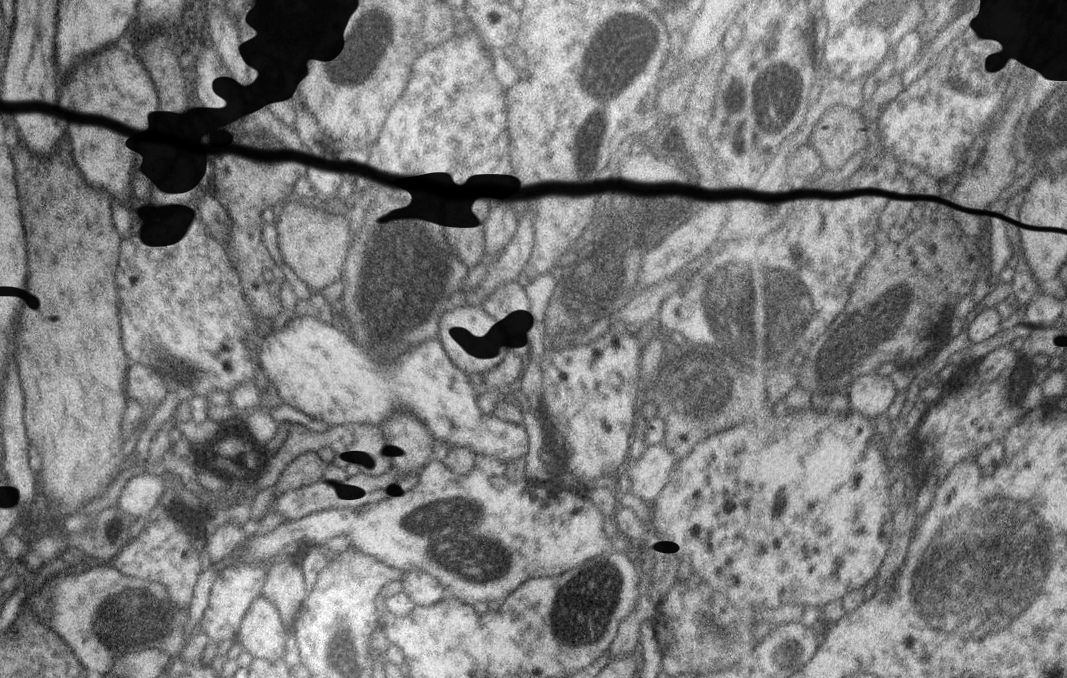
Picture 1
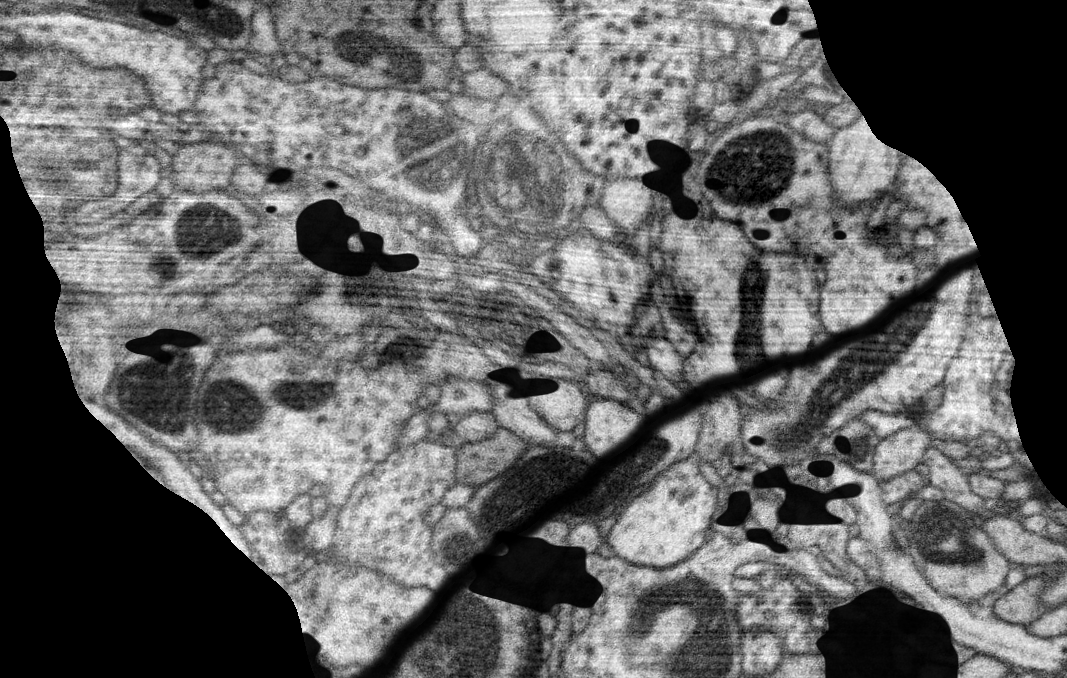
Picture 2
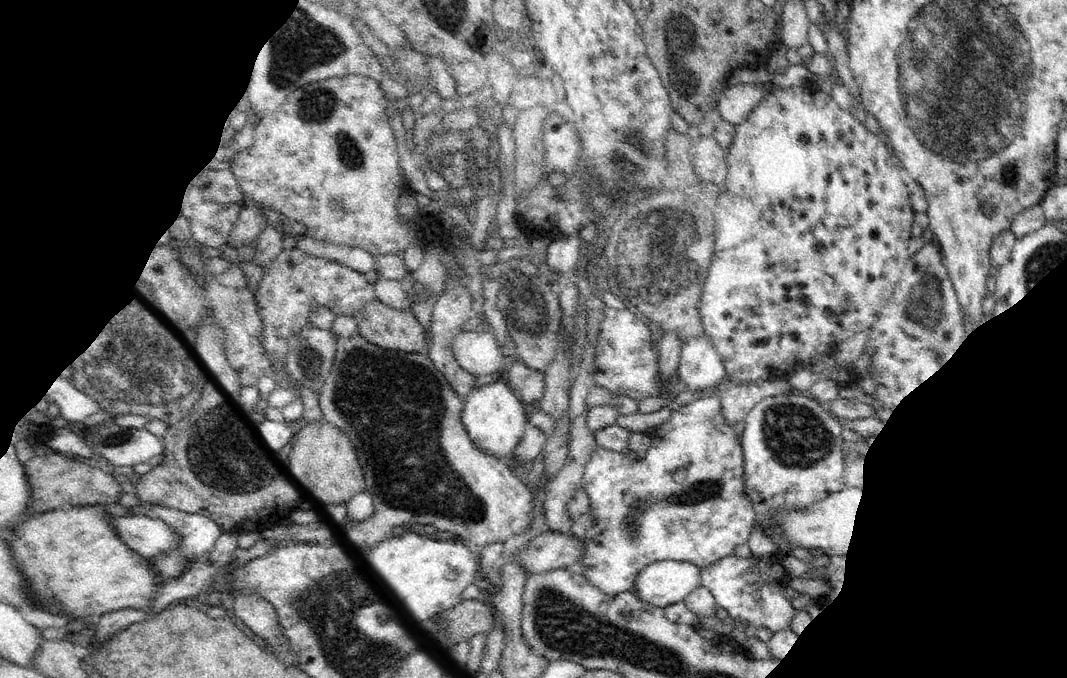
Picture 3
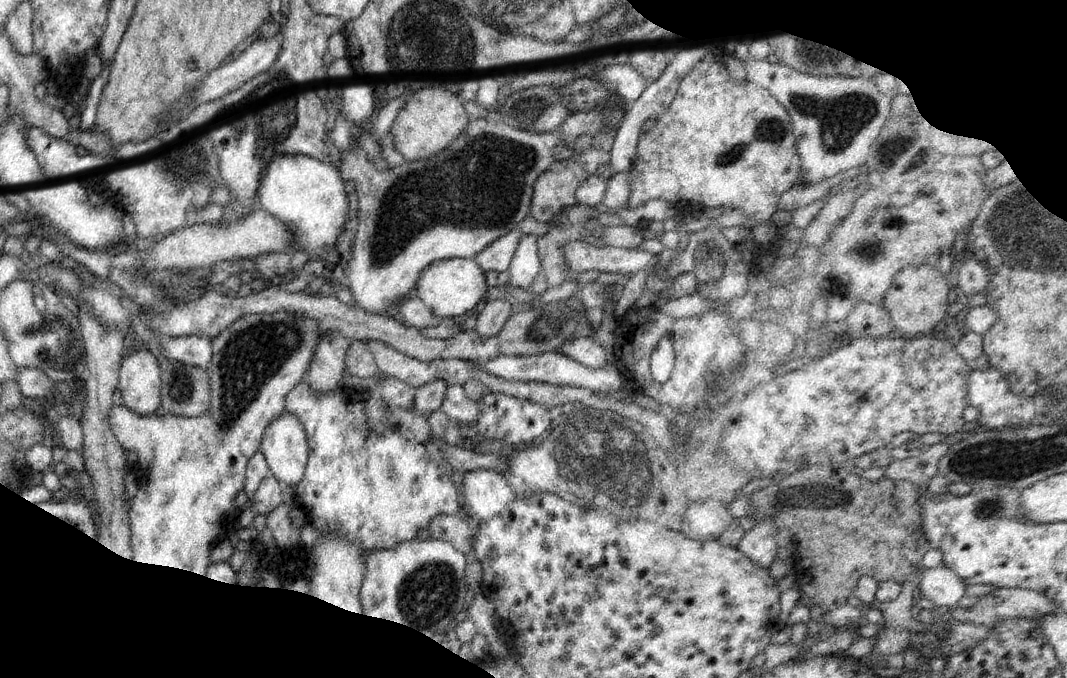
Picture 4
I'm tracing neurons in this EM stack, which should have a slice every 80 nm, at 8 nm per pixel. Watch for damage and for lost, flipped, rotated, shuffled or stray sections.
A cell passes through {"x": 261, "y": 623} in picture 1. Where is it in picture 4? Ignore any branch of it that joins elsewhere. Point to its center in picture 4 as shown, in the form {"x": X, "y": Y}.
{"x": 139, "y": 388}

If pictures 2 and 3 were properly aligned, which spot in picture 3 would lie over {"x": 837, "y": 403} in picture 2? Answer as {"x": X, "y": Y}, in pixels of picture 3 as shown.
{"x": 625, "y": 655}

